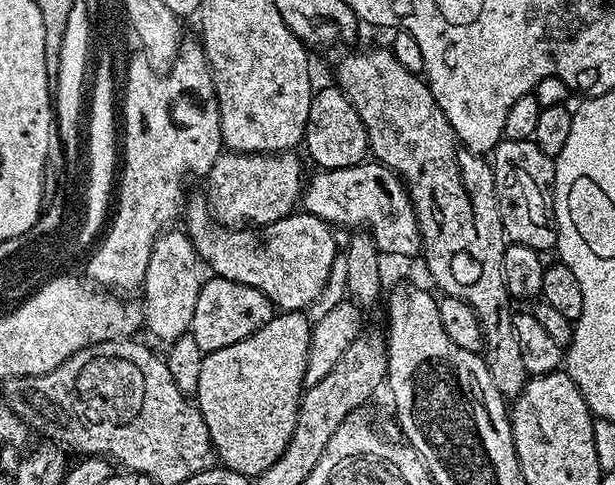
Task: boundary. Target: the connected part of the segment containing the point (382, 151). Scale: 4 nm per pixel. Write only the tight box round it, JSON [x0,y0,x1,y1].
[335,48,527,398]

